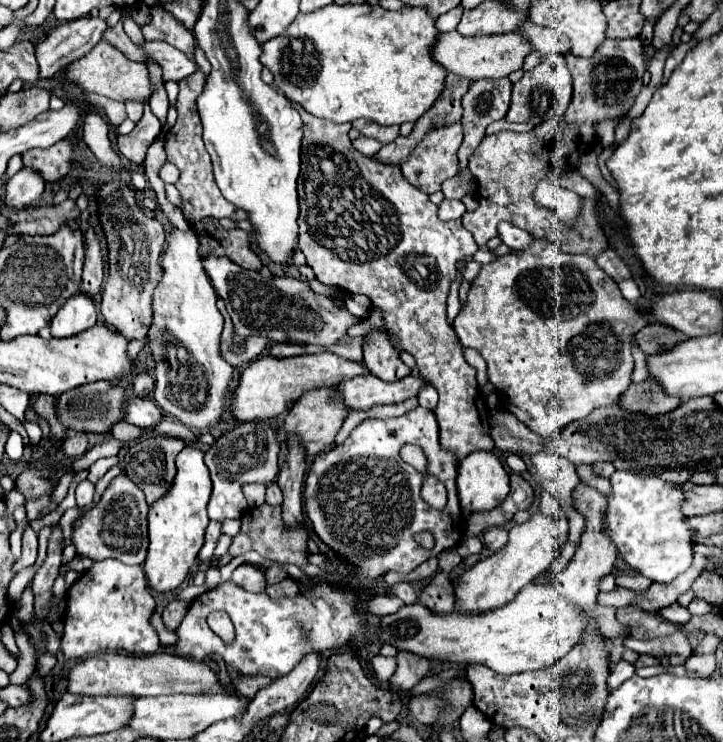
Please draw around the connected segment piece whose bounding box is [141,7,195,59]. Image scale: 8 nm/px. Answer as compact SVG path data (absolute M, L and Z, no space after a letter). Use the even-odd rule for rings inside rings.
M163 7L151 9L151 23L145 23L141 31L147 41L153 41L153 39L165 41L177 47L179 51L183 51L189 59L195 59L195 53L193 53L195 39L191 31L183 27L183 23L179 23L179 19L175 19L167 9Z

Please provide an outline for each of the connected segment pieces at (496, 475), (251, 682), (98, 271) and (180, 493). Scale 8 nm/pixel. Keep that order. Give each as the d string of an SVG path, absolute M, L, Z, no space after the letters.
M473 451L459 463L457 493L469 511L495 509L509 493L509 475L491 451Z
M237 677L233 683L231 683L231 687L237 691L237 693L241 693L241 695L245 695L245 697L253 697L259 689L263 689L263 687L267 687L271 683L271 679L263 679L263 677Z
M93 229L87 231L87 241L85 241L85 265L83 265L83 283L81 291L85 295L95 297L101 289L103 283L103 259L101 259L101 247L99 241L93 233Z
M187 445L177 455L177 475L171 491L167 491L163 499L157 499L149 507L149 549L143 571L147 575L149 587L155 593L167 593L177 589L185 581L193 561L197 559L199 549L203 547L203 535L209 525L207 503L211 497L211 477L203 457L205 455L201 449Z

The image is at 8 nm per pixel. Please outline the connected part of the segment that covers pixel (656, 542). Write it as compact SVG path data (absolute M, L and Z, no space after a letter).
M615 471L611 477L613 493L609 495L607 509L607 533L615 541L619 553L627 561L629 567L637 569L641 575L649 577L653 583L667 585L677 575L681 575L691 565L691 529L683 523L685 515L679 511L679 503L683 501L683 491L675 487L675 483L661 481L657 477L637 477L627 471Z

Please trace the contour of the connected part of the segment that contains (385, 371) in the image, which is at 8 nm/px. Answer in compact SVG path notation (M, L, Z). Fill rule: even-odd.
M369 333L369 341L365 343L363 363L371 369L371 373L387 383L393 379L403 379L411 373L411 369L399 359L399 353L391 347L385 333Z

